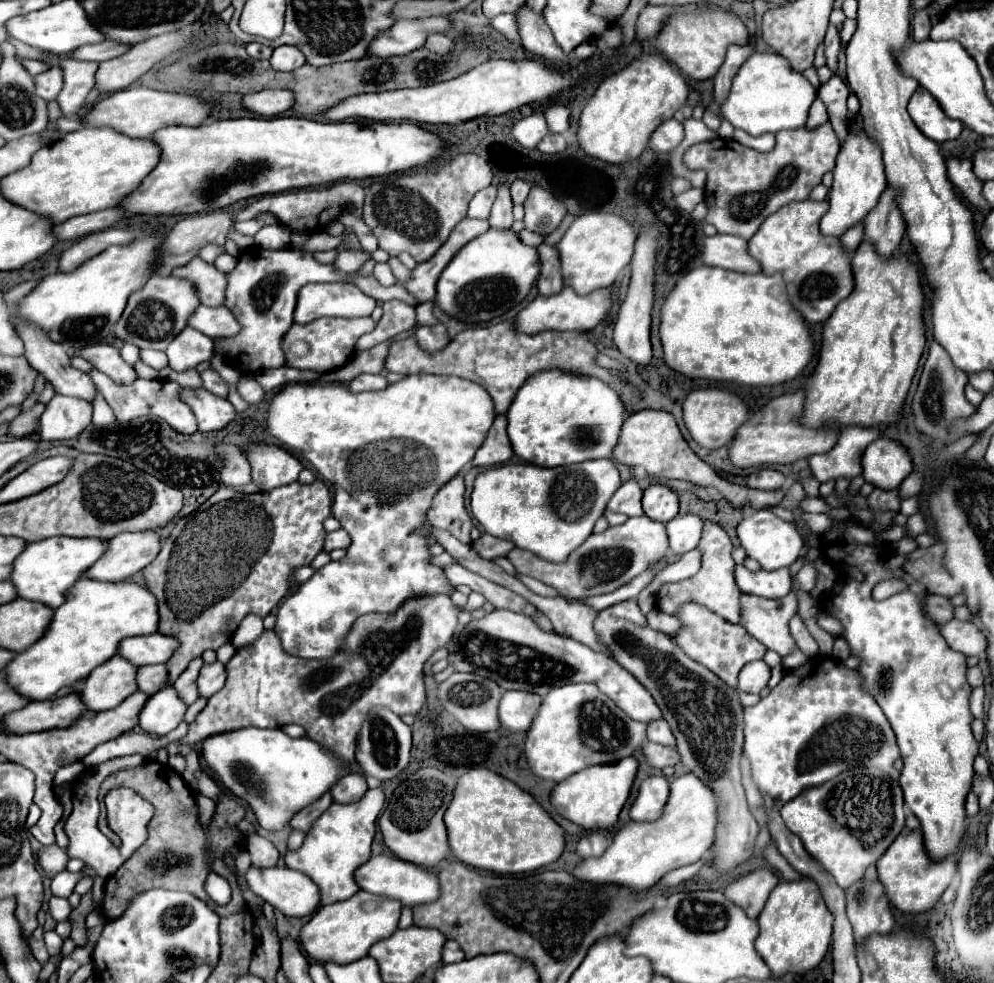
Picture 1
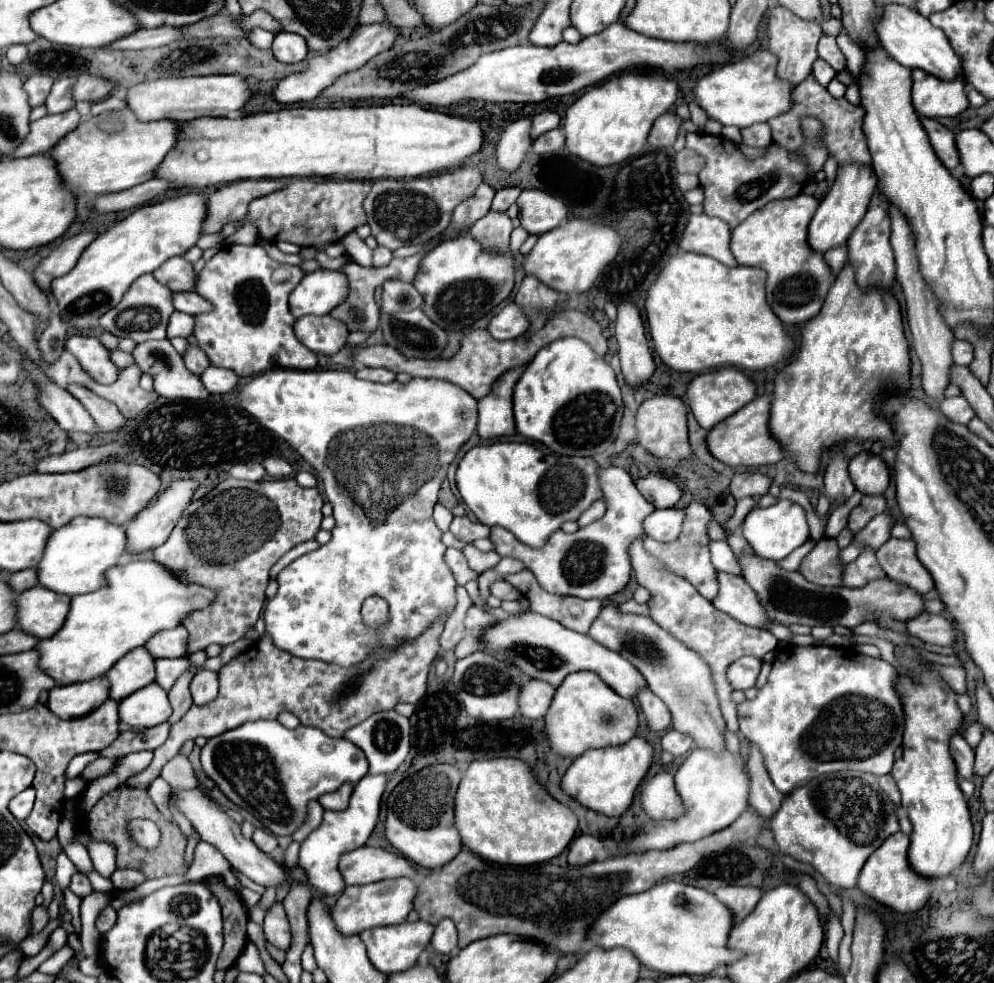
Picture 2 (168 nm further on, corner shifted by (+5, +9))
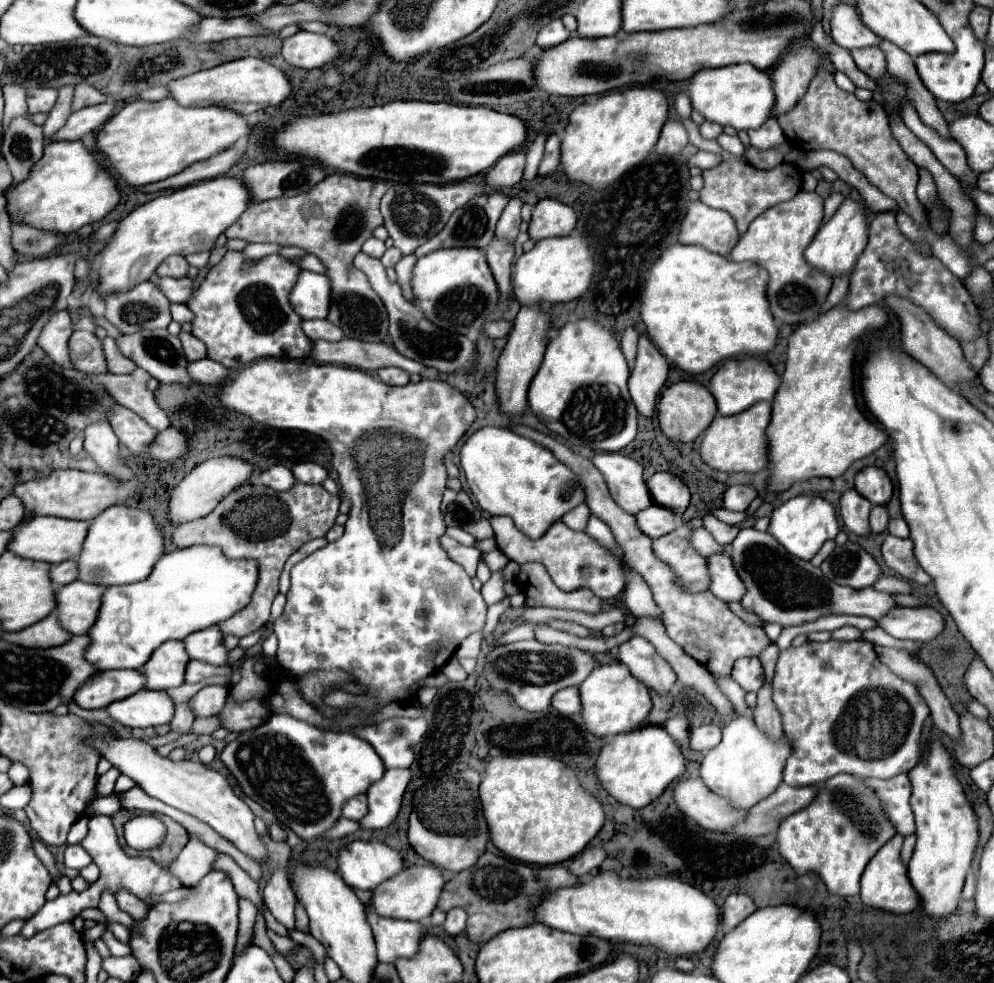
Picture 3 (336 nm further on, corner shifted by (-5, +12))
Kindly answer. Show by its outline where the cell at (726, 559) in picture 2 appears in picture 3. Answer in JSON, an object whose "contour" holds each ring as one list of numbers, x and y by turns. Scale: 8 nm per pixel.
{"contour":[[696,529,690,537,688,537,690,545,696,547,696,551,702,555,702,557,708,557,716,551,728,551,728,547,722,547,720,543,714,541,714,537,706,531,706,529]]}

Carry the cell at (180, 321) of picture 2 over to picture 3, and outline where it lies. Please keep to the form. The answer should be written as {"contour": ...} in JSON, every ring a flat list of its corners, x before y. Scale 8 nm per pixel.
{"contour":[[182,303,170,305,170,313,172,313,172,319,178,323,186,323,186,321,190,323,192,321,192,311,188,311,188,307]]}

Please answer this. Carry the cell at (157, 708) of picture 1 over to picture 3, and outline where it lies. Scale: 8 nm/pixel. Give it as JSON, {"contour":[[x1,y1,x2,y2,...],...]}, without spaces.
{"contour":[[144,689,136,695,110,703,106,713,124,727,158,727,170,723,174,703,164,691]]}

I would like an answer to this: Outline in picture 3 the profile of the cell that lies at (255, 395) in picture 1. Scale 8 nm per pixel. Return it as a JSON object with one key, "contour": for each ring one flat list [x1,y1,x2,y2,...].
{"contour":[[208,357,190,361,188,363,188,375,198,381,198,383,208,383,208,385,218,385,228,377,228,369]]}

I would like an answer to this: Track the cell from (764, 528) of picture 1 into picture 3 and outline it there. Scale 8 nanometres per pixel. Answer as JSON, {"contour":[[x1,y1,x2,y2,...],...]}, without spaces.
{"contour":[[798,495,772,511,768,533,774,535,788,553,810,561,828,539,836,539,836,535,840,533,840,525,834,507,826,499,812,497,812,495]]}

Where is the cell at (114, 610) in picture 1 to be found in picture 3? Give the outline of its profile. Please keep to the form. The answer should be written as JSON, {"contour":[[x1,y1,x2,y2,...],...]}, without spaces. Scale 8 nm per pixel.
{"contour":[[192,545,164,553,152,575,140,583,108,587,102,599,98,621,88,633,92,643,86,651,86,659,98,667,106,669,140,669,150,659,150,655,168,639,184,639,190,633,208,629,230,619,236,611,250,603,250,597,258,583,258,563,254,559,228,559,220,547,214,545]]}

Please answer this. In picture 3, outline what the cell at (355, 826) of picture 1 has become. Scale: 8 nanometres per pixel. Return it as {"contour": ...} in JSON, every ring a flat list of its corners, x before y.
{"contour":[[388,769,384,779,374,783,368,791,370,813,364,817,364,821,360,821,360,825,366,829,388,827,400,811,402,795,410,783,410,777,410,769]]}

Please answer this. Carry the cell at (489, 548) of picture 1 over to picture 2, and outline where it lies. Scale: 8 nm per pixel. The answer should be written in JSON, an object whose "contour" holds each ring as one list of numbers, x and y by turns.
{"contour":[[454,516,452,524,450,524,450,532,462,540,462,542,474,542,478,538,488,538,490,536,490,528,480,524,480,522,472,522,470,518,458,518]]}

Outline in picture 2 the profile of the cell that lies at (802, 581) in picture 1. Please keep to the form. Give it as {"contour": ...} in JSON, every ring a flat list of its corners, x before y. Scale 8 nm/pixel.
{"contour":[[822,538,820,542,816,542,812,552,802,560,798,572,802,572,802,576,812,584,840,586,844,566,838,562,838,552,840,548,834,538]]}

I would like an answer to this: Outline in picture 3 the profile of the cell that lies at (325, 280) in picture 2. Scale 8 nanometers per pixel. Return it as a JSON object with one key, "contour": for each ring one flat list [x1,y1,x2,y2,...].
{"contour":[[300,271,300,277,290,291,290,305,302,319,326,319,330,305,328,277]]}

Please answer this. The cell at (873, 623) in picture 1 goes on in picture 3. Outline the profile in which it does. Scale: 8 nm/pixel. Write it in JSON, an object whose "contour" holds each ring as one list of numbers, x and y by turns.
{"contour":[[936,739,930,743,930,749,922,755,920,763,908,773,912,779,910,805,912,805,912,811,916,817,916,847,914,847,910,865,908,865,908,879,918,893,922,911,930,917,946,917,946,915,956,913,960,895,962,895,962,887,964,887,964,879,966,879,966,871,972,863,972,855,974,855,974,849,978,843,978,819,968,805,968,799,964,795,964,789,962,789,952,765,954,765,952,755]]}

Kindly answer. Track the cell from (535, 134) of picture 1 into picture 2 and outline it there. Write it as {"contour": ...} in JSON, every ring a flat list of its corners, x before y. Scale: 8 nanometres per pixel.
{"contour":[[518,118,508,128,502,132,500,142,498,142,498,164,502,170,516,170,524,158,524,154,530,150,530,136,532,132,532,120,530,118]]}

